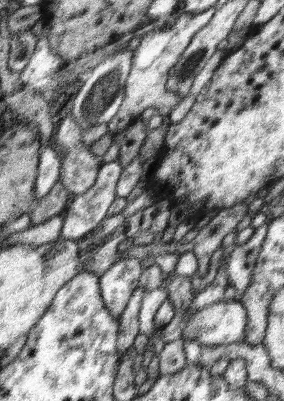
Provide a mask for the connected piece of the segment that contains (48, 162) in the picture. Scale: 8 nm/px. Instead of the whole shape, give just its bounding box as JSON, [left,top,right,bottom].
[33,143,60,203]

